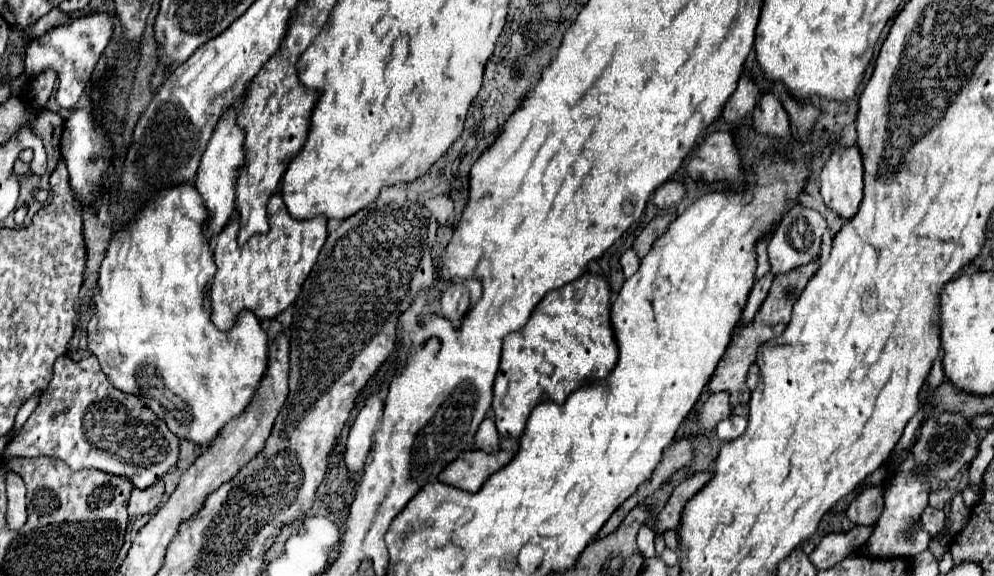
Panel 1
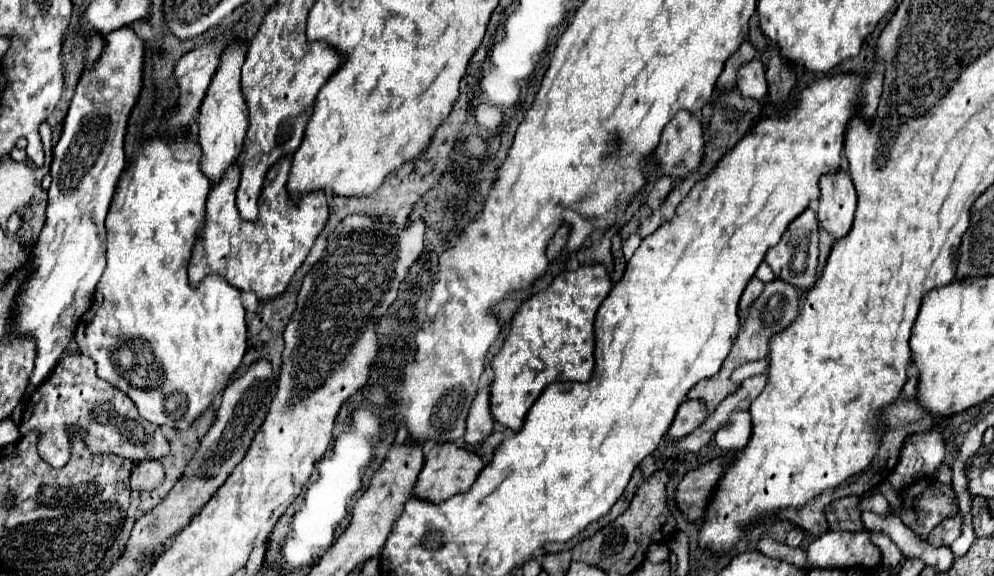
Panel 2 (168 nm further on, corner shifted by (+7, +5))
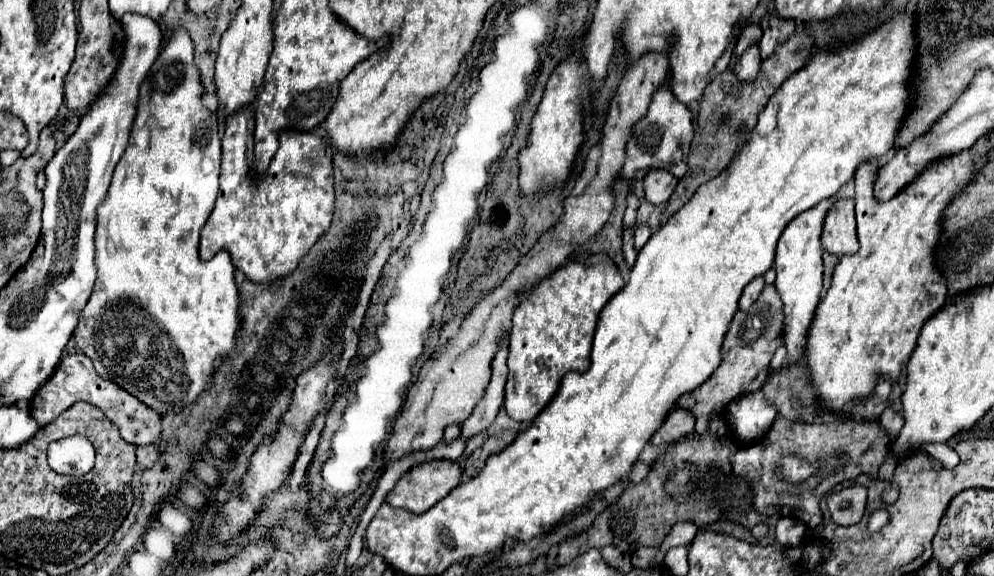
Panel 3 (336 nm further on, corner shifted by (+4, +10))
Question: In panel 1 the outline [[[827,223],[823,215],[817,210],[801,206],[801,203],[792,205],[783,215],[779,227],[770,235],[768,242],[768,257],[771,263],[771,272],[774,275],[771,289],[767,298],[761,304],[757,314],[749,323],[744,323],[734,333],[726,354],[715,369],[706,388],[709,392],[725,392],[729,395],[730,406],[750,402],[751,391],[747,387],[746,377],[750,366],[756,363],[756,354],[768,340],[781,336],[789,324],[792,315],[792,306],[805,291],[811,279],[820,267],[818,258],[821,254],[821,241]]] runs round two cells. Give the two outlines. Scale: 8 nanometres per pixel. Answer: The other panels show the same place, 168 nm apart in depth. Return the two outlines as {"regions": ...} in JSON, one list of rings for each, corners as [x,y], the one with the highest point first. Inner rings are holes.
{"regions":[[[[801,203],[792,205],[783,215],[779,227],[770,235],[768,242],[768,257],[771,263],[773,275],[785,274],[799,269],[805,264],[818,261],[821,254],[821,241],[823,232],[826,231],[827,223],[823,215],[817,210],[801,206]]],[[[814,261],[791,272],[774,275],[767,298],[761,304],[761,308],[759,308],[753,320],[742,324],[734,333],[731,343],[727,347],[726,354],[724,354],[724,358],[718,364],[713,376],[710,378],[710,382],[706,385],[706,388],[709,388],[709,392],[725,392],[729,395],[729,403],[732,407],[750,402],[751,391],[747,387],[746,377],[750,370],[749,367],[753,363],[756,363],[756,354],[759,347],[768,340],[781,336],[781,333],[784,332],[785,327],[789,324],[792,315],[792,306],[795,305],[795,301],[805,291],[809,279],[817,273],[819,267],[819,261]]]]}

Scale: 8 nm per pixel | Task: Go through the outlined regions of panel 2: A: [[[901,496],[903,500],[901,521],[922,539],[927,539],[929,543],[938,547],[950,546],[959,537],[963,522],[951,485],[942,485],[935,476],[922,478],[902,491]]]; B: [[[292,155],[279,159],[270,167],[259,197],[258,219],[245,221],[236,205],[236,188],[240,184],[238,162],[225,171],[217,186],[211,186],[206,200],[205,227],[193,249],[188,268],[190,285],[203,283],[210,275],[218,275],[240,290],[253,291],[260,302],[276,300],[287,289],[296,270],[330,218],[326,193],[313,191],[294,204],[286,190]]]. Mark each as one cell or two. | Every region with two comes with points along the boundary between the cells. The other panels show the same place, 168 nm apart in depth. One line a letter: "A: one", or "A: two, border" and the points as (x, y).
A: two, border (958, 514), (944, 518), (927, 535), (927, 538)
B: one

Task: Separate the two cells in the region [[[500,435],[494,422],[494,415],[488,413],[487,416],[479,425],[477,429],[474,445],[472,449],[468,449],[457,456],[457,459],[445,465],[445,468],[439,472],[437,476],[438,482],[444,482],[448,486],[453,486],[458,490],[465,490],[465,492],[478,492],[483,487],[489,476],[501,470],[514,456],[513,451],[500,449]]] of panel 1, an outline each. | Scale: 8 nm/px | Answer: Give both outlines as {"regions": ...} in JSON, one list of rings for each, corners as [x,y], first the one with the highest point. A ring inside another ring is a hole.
{"regions":[[[[488,413],[477,429],[473,448],[487,453],[496,453],[500,449],[500,435],[494,422],[494,415]]],[[[476,448],[468,449],[445,465],[436,479],[458,490],[478,492],[489,476],[501,470],[513,456],[513,451],[505,449],[499,449],[496,453],[487,453]]]]}

